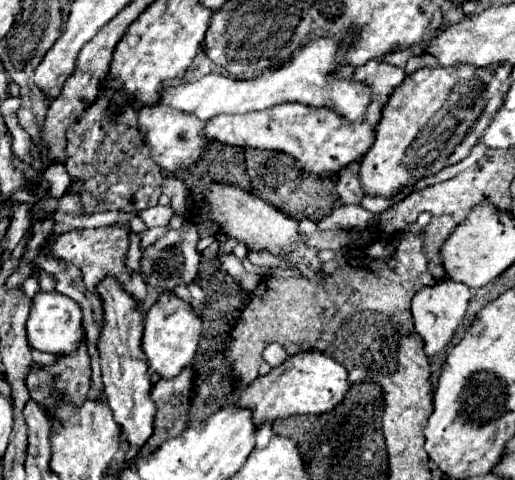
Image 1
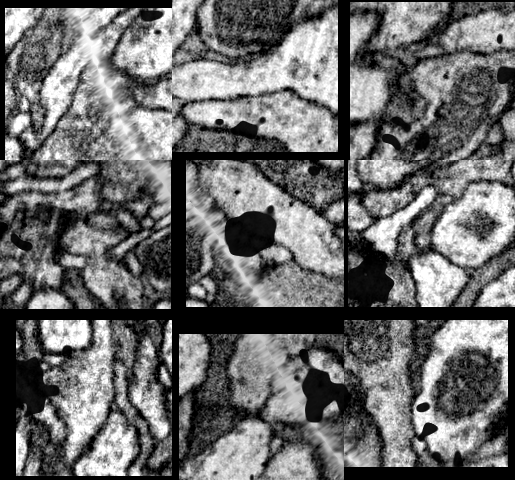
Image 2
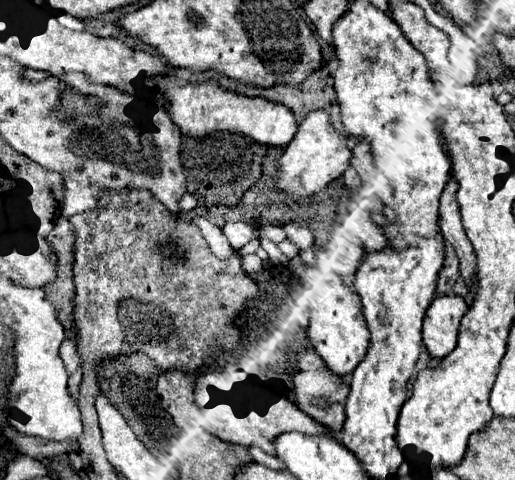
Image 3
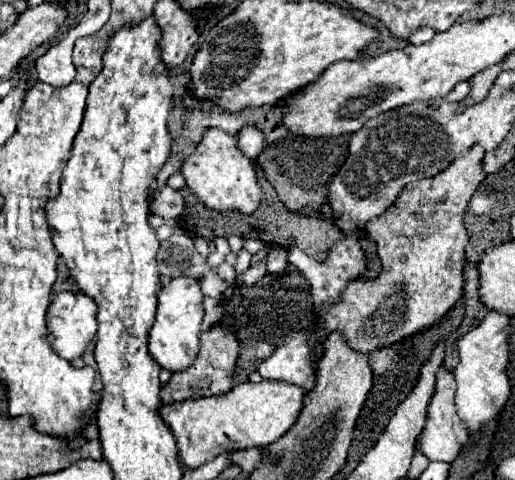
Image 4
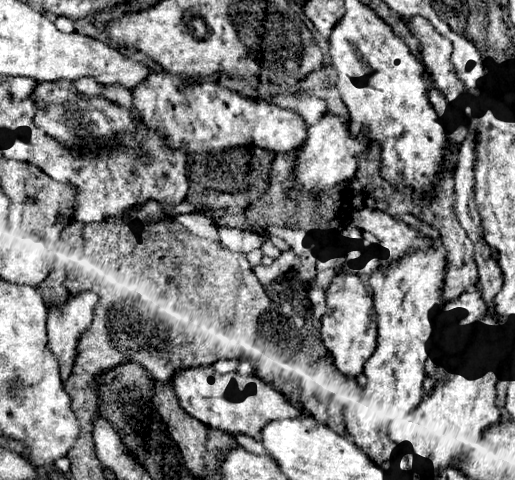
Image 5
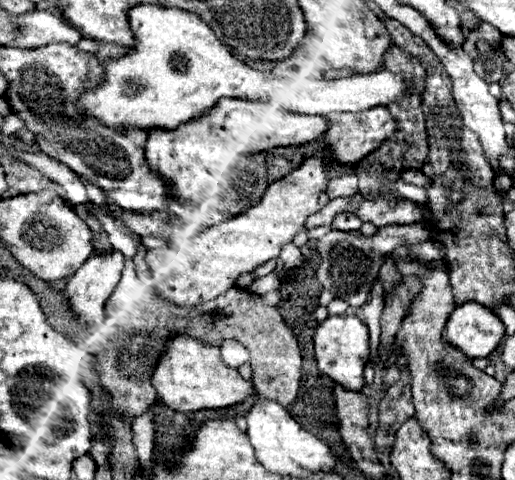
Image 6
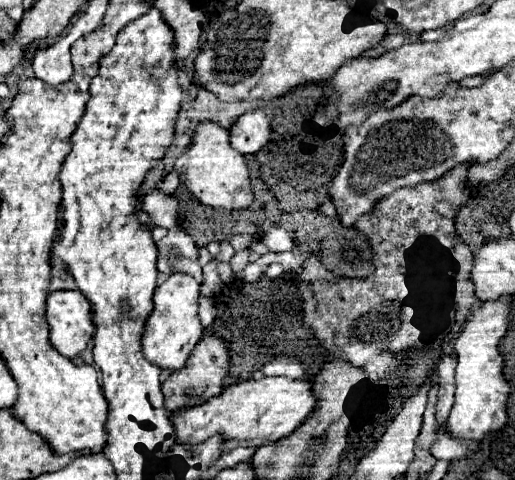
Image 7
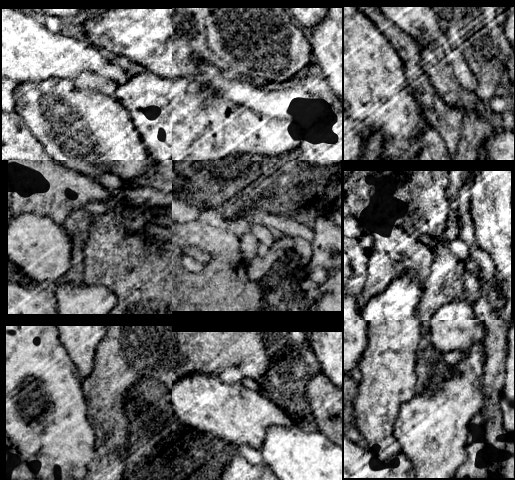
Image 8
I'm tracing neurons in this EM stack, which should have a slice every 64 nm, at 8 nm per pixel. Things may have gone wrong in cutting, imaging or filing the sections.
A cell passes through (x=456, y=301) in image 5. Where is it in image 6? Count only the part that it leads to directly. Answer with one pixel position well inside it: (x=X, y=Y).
(x=474, y=330)

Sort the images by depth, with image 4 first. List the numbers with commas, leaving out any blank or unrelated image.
4, 7, 3, 5, 8, 1, 2, 6

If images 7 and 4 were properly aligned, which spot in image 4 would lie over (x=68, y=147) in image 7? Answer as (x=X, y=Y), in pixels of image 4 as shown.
(x=68, y=147)

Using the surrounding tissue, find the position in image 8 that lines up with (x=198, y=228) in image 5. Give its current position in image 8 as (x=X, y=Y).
(x=187, y=216)

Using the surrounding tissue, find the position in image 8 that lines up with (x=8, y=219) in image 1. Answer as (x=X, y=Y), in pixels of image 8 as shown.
(x=501, y=230)

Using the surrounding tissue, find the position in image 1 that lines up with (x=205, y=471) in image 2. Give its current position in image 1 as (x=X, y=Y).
(x=194, y=452)

